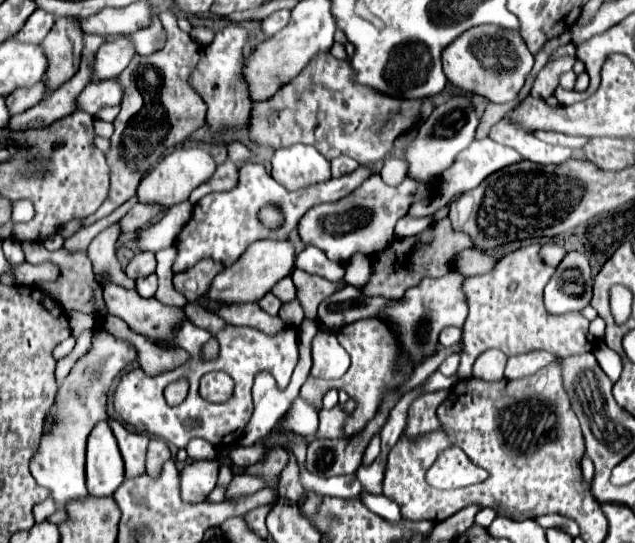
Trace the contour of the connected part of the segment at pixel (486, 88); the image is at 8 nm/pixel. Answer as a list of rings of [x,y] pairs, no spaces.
[[[479,25],[465,31],[443,51],[443,71],[447,79],[461,91],[483,95],[493,103],[513,101],[523,89],[531,69],[533,53],[527,49],[523,37],[517,31],[493,25]]]

